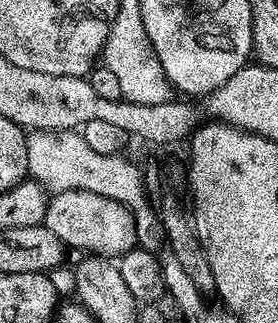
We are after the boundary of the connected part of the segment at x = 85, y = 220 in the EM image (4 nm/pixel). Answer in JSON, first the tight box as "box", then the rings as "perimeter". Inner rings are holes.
{"box":[44,191,138,257],"perimeter":[[[59,191],[49,196],[46,204],[46,217],[44,225],[67,248],[75,247],[78,253],[89,253],[103,257],[121,257],[126,251],[134,248],[138,241],[138,235],[134,232],[134,219],[130,216],[130,210],[108,197],[100,197],[100,193],[88,191]]]}

